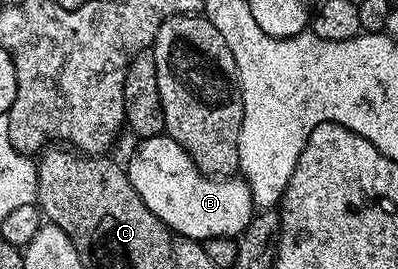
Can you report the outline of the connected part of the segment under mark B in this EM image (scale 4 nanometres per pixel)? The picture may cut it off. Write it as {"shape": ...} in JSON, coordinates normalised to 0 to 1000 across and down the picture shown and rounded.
{"shape":[[[410,491],[379,513],[354,517],[344,532],[337,576],[327,587],[327,606],[314,606],[312,628],[332,699],[342,706],[342,729],[362,743],[372,788],[392,803],[417,851],[445,874],[447,885],[482,885],[492,900],[515,907],[528,885],[583,885],[595,888],[628,829],[628,814],[643,792],[626,714],[626,691],[606,654],[530,654],[503,639],[472,565],[442,535],[425,498]]]}

